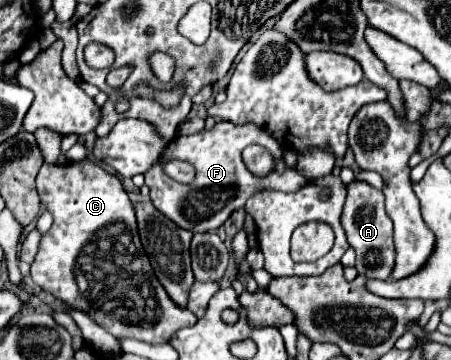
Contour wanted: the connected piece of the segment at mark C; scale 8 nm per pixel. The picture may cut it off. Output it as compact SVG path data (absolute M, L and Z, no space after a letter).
M77 161L67 165L43 165L37 175L37 191L41 203L51 211L53 225L41 235L39 251L31 263L33 281L47 293L63 299L69 307L87 313L97 325L115 337L131 337L145 343L167 343L171 333L197 323L197 317L167 297L163 285L157 281L147 255L143 253L133 205L121 185L121 179L101 169L91 161Z

